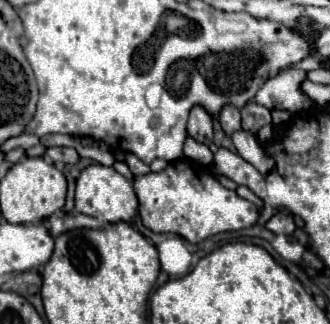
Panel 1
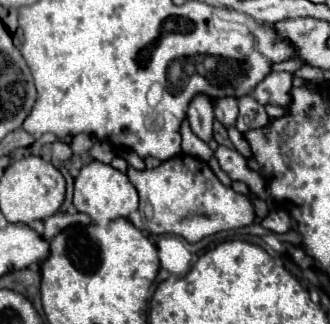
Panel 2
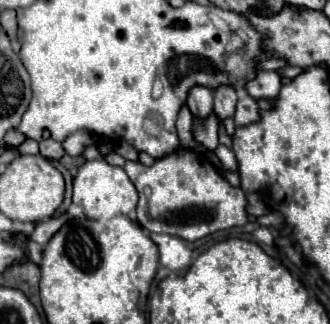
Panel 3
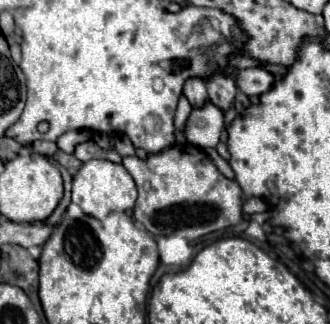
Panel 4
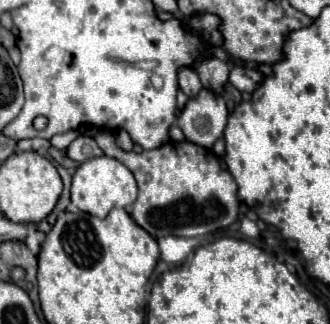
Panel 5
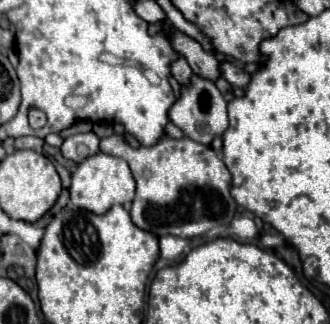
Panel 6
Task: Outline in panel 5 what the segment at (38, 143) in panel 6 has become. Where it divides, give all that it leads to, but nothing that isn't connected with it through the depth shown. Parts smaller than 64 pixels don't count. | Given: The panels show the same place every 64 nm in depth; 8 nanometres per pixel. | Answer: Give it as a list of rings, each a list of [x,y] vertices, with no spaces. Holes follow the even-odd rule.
[[[32,138],[32,140],[20,140],[18,150],[34,150],[38,154],[46,154],[50,148],[50,142],[44,138]]]

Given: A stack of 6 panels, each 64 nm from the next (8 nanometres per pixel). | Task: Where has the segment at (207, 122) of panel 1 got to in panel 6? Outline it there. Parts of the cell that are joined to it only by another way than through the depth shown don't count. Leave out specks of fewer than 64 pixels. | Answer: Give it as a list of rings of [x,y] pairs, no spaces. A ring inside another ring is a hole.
[[[184,58],[174,60],[174,62],[170,64],[170,72],[172,72],[172,76],[174,76],[180,84],[188,84],[188,82],[190,82],[192,70],[190,70],[190,66],[188,66],[188,62],[186,62]]]

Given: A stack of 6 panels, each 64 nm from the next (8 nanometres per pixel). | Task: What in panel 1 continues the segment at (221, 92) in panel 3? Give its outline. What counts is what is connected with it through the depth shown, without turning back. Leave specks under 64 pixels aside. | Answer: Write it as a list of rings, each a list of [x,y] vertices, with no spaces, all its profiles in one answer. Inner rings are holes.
[[[232,104],[224,106],[220,110],[220,114],[218,114],[218,122],[222,124],[224,132],[230,136],[234,130],[240,130],[240,110],[236,106],[232,106]]]

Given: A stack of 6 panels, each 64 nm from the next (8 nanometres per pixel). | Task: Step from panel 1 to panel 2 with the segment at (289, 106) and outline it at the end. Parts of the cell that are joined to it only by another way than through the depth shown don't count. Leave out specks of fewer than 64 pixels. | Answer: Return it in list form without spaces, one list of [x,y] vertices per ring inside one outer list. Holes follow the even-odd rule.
[[[270,72],[254,90],[252,90],[252,96],[260,102],[260,104],[276,104],[276,106],[288,106],[288,102],[290,102],[290,96],[288,96],[288,92],[290,92],[290,88],[292,88],[292,74],[290,72]]]

